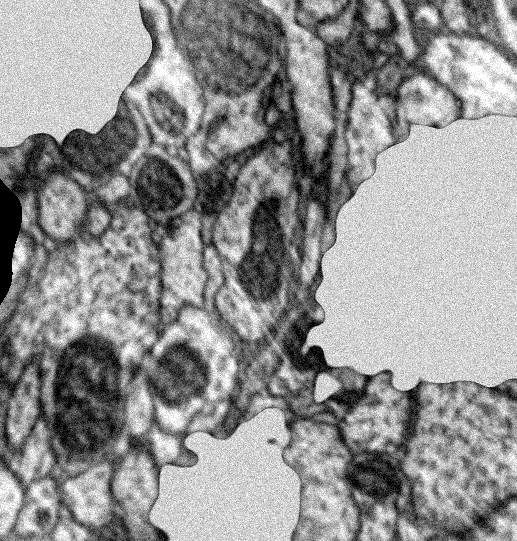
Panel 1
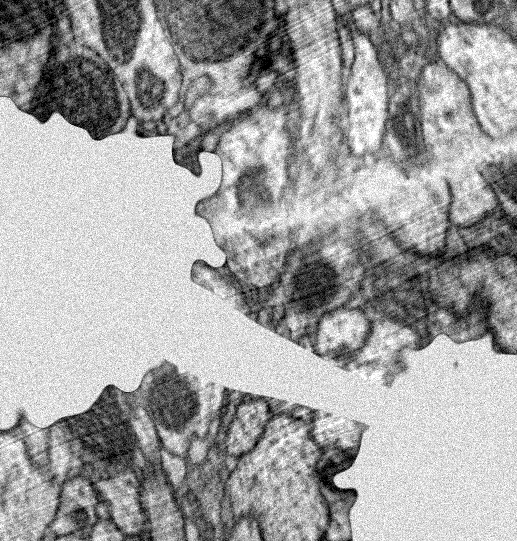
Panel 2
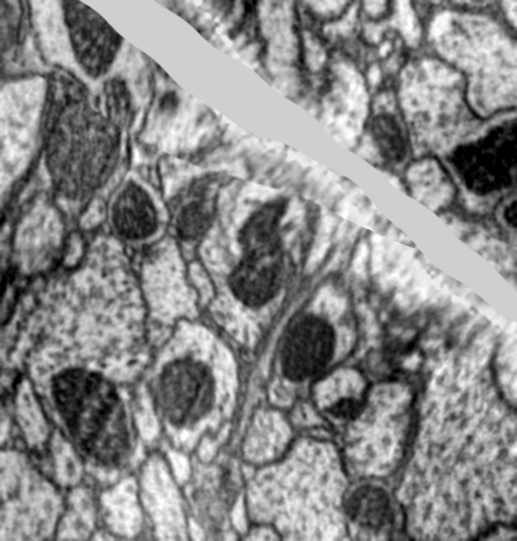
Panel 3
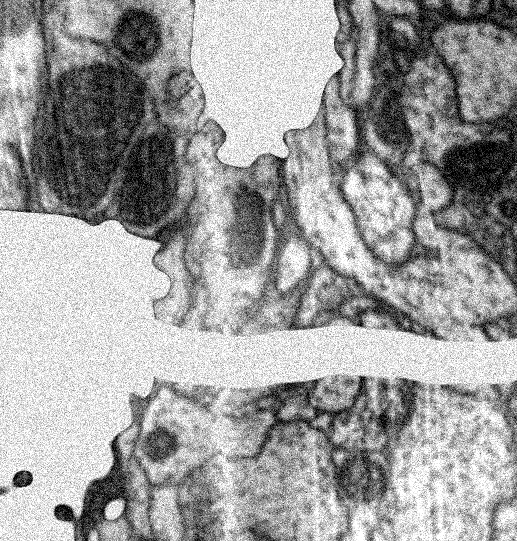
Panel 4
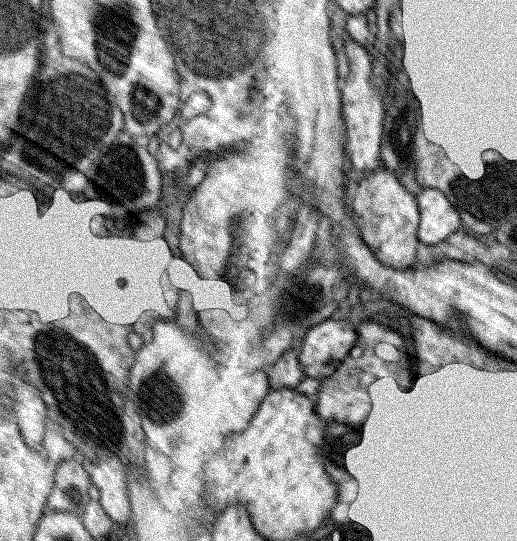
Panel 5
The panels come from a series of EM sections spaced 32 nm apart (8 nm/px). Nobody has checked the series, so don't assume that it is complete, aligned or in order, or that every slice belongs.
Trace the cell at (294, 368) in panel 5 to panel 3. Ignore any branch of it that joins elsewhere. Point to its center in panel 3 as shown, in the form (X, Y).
(305, 416)

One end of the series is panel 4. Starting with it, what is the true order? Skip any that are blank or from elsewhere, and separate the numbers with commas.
4, 5, 2, 1, 3

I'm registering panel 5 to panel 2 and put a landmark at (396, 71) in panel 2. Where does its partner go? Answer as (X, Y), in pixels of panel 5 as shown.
(392, 86)

